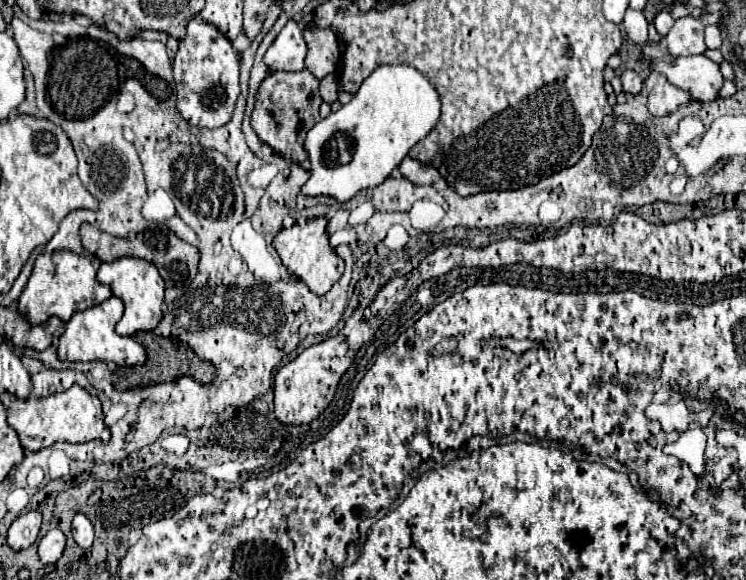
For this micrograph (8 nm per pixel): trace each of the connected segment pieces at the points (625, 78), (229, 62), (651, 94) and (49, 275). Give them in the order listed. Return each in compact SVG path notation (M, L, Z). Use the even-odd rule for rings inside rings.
M624 70L620 80L626 94L638 94L642 90L642 78L634 70Z
M194 16L188 22L188 32L180 40L180 50L174 58L174 80L178 90L178 110L186 122L200 128L224 126L234 110L240 94L238 68L240 56L232 48L230 40L212 24Z
M652 70L650 76L644 82L648 90L648 110L654 116L666 116L672 114L678 106L688 104L692 98L688 92L672 86L660 72Z
M68 250L40 254L36 258L32 276L18 298L18 314L30 322L30 326L44 324L50 316L58 316L62 322L68 322L74 312L102 304L112 296L110 288L96 280L100 260L88 254L74 254Z

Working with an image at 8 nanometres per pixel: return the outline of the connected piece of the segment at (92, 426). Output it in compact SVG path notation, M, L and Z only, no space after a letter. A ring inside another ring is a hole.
M72 386L66 392L46 396L46 398L26 398L26 400L14 400L8 406L8 424L16 430L20 444L24 450L38 452L42 448L52 446L54 442L72 442L82 444L90 440L110 440L110 430L102 422L102 408L98 396L92 396L80 386Z

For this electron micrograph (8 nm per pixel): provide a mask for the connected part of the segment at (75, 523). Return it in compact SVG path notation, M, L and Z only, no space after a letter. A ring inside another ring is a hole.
M84 514L74 516L74 520L72 520L72 536L74 536L74 542L80 548L90 548L92 546L94 528L92 528L92 522Z

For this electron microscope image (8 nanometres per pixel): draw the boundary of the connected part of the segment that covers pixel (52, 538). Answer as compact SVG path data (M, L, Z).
M60 528L48 530L40 540L38 540L38 558L42 564L54 564L62 552L64 552L66 536L62 534Z

